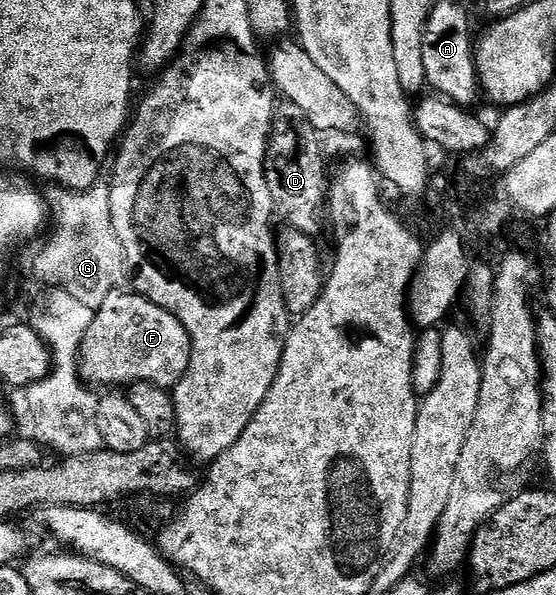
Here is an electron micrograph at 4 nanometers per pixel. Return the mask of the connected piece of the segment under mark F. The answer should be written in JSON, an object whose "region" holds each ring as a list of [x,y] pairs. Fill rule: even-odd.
{"region":[[[116,288],[108,296],[104,296],[104,304],[100,304],[94,311],[92,326],[88,328],[83,338],[82,346],[78,354],[78,374],[82,381],[91,387],[106,386],[102,388],[126,388],[132,382],[147,382],[153,386],[172,388],[188,372],[188,360],[190,359],[190,337],[172,316],[164,308],[152,304],[144,296],[134,293],[133,289]]]}

